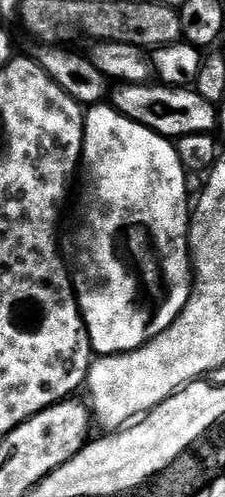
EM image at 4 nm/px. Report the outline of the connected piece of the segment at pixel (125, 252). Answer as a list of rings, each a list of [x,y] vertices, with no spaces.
[[[95,105],[86,112],[83,120],[83,157],[81,160],[81,178],[79,183],[79,204],[75,207],[75,228],[71,231],[71,240],[66,240],[65,247],[71,250],[69,267],[71,282],[75,289],[75,299],[79,303],[79,312],[83,318],[83,328],[91,342],[92,352],[96,356],[124,355],[130,351],[141,349],[153,337],[157,337],[185,309],[187,296],[191,294],[193,268],[191,265],[191,249],[187,242],[189,230],[189,199],[187,203],[187,179],[189,173],[181,165],[177,157],[174,142],[159,135],[153,129],[125,117],[110,105]]]

